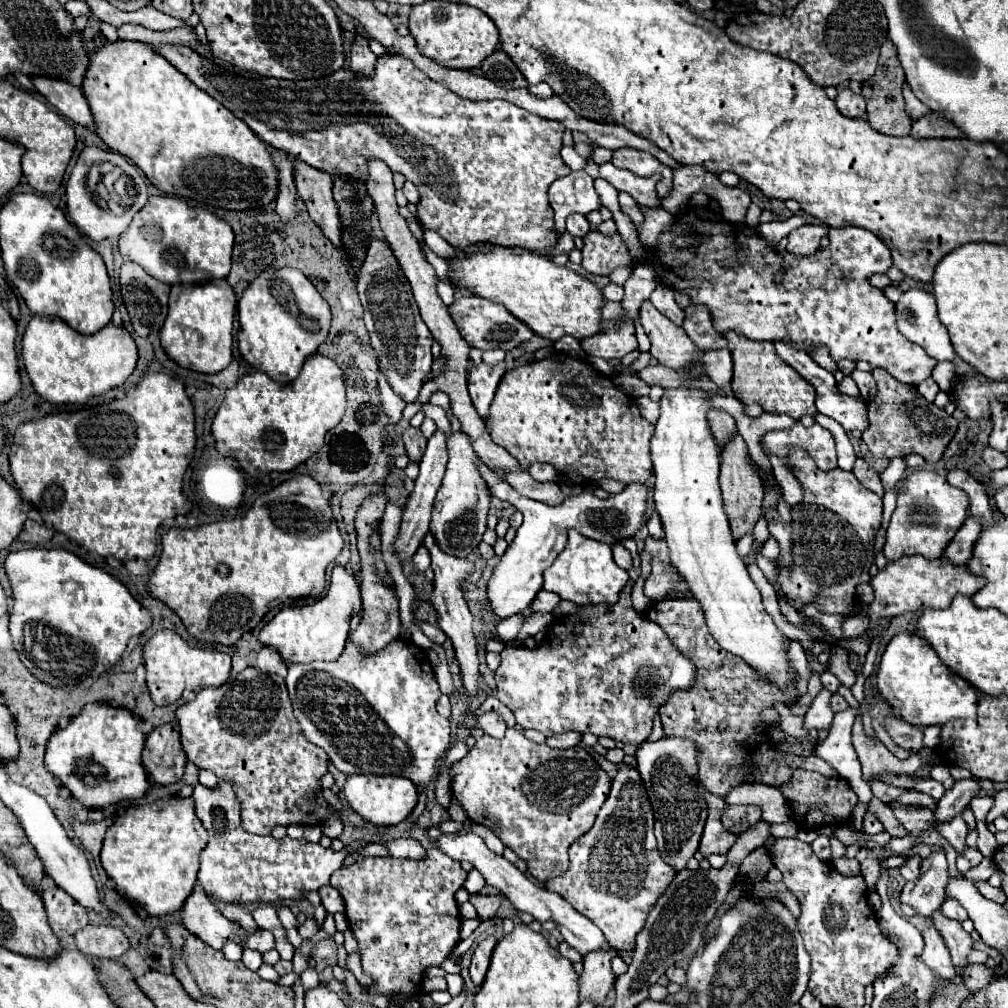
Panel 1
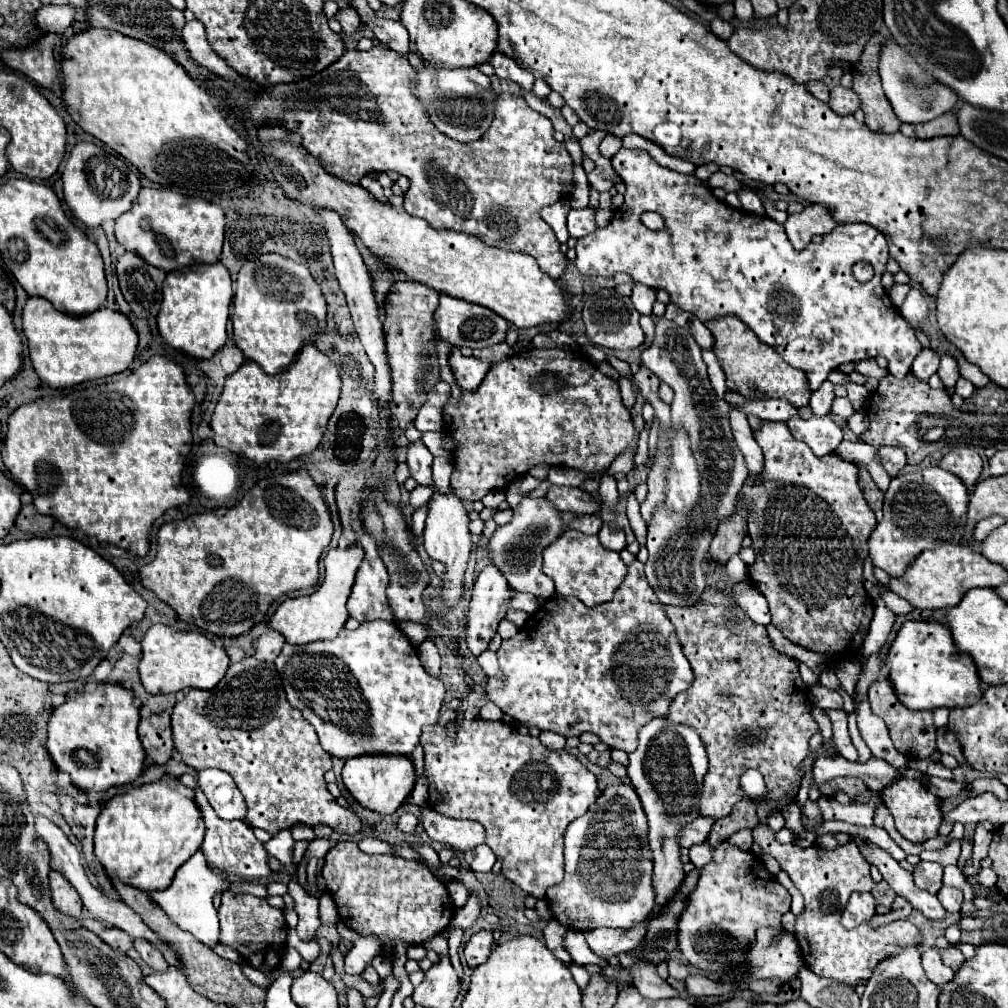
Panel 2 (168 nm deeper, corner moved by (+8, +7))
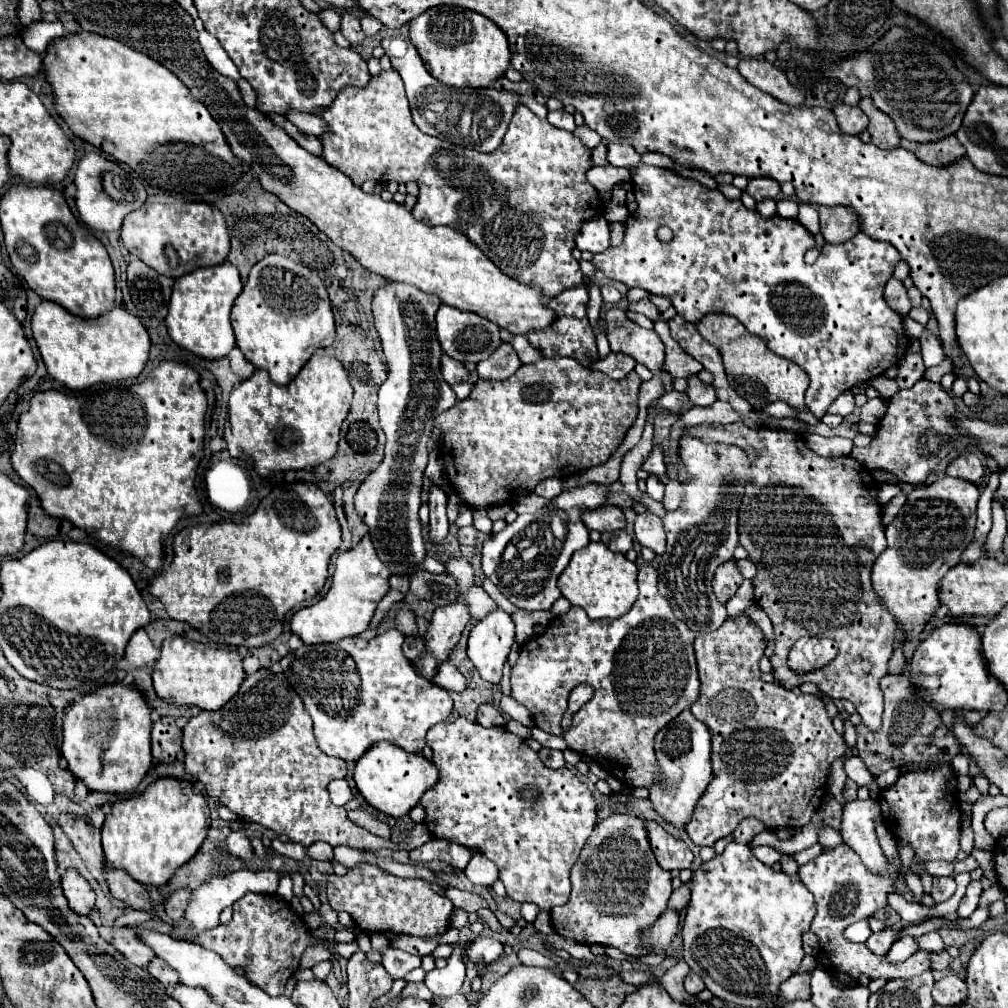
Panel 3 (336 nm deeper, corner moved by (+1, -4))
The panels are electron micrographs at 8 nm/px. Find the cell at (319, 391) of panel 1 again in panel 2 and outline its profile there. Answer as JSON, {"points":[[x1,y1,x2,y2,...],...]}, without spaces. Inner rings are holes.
{"points":[[305,344,297,360,277,376,265,374,255,362,245,362,225,380,223,394,211,416,213,442,257,464,269,460,291,462,303,454,311,454,323,438,325,426,337,406,339,390,337,366,313,344]]}

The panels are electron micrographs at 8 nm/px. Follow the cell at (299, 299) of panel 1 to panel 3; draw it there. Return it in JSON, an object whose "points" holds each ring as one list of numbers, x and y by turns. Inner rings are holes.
{"points":[[276,253,266,255,262,261,258,261,252,267,242,293,234,301,230,321,234,327,234,335,236,335,236,345,240,347,244,357,254,367,268,371,270,379,276,385,288,385,316,349,330,347,334,343,334,313,332,313,330,299,328,299,328,293,326,293,326,287,320,275]]}

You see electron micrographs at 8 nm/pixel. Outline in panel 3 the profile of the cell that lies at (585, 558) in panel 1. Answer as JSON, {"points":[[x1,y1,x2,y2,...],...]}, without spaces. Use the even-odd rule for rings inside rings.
{"points":[[600,541,600,543,590,543,588,547,584,547,572,555,570,565,566,567,566,571,558,579,558,587,560,587,562,595,572,605,586,609,588,617,592,617,592,619,602,619,602,617,616,619,616,617,628,613,632,603,638,597,636,573,638,573,636,563,628,561,622,553,610,551]]}

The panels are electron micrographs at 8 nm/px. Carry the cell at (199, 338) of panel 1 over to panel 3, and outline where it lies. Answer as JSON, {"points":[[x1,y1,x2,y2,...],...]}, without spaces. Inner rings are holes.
{"points":[[228,261,214,267,200,267,186,273,184,277,178,277,172,289,170,309,166,317,166,327,174,343,206,359,220,359,228,355,236,347,234,331,230,325,230,309,240,291,240,273]]}

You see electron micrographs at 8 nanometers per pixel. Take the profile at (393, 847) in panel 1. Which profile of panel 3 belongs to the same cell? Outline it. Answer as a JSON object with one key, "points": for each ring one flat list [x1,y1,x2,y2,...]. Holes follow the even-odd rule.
{"points":[[454,945,454,953,448,959,448,965,444,969,432,969,426,973,424,983,436,997,448,997,448,995,460,993,460,987,462,987,464,975,466,975,466,967,462,963,460,951,462,951,462,947]]}

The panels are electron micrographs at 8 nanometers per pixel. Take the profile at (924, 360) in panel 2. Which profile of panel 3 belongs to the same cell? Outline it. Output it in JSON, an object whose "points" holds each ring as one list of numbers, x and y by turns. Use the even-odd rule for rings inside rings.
{"points":[[924,329,924,333,920,335,920,345,922,345,922,359,924,359,924,365,926,367,934,367,934,365,940,365,944,361,944,349,942,349,942,343,940,339,930,333,928,329]]}

